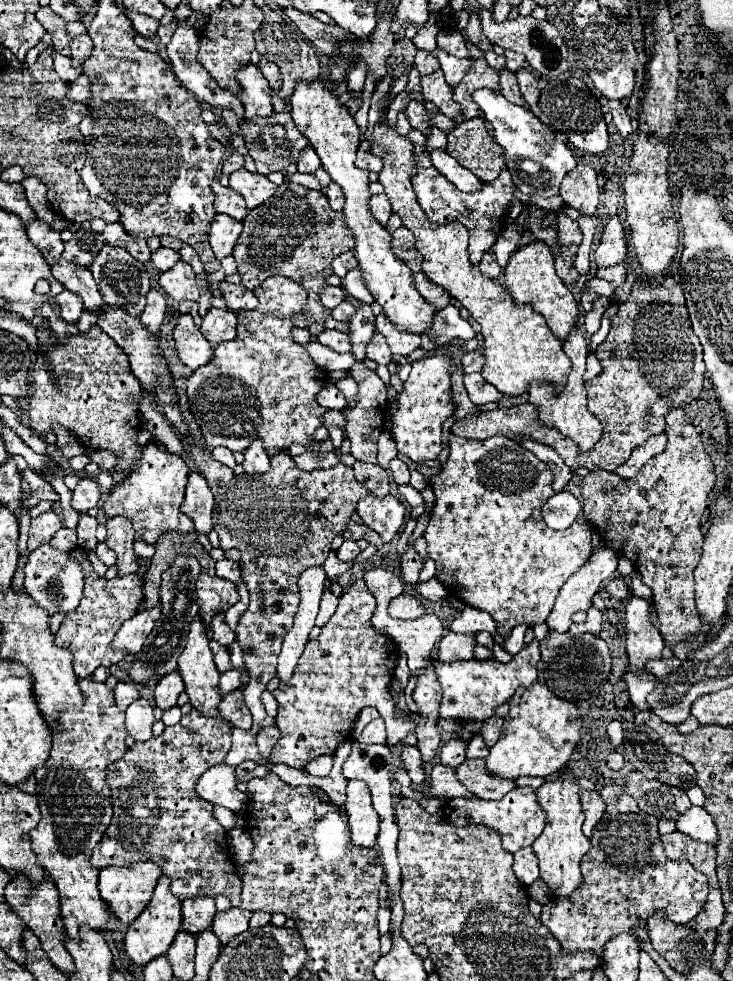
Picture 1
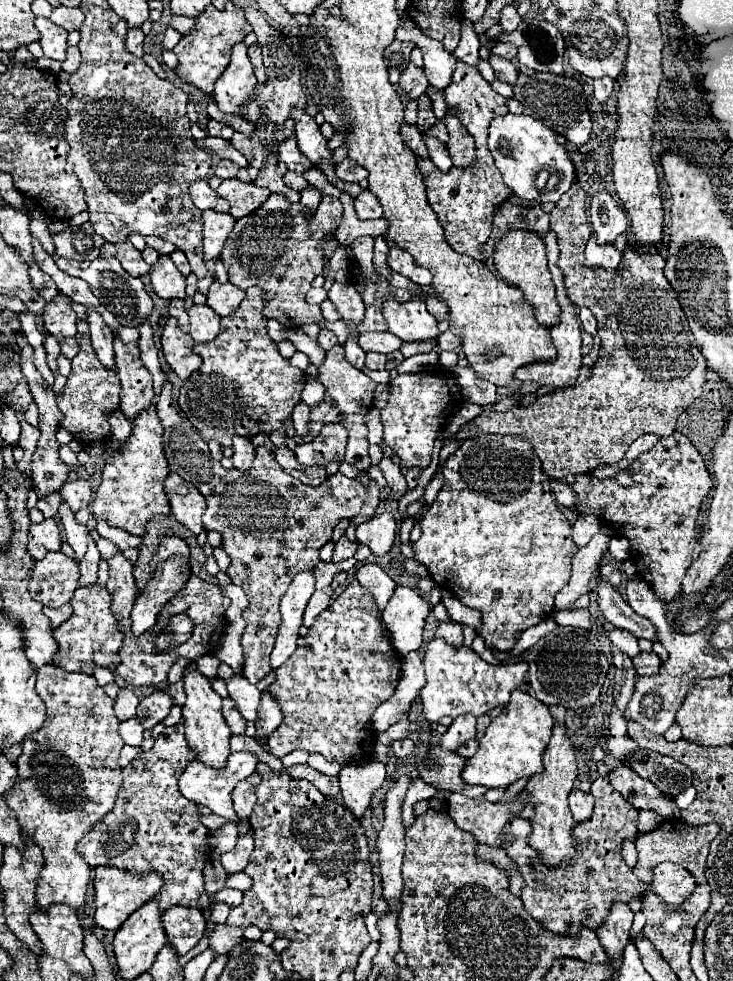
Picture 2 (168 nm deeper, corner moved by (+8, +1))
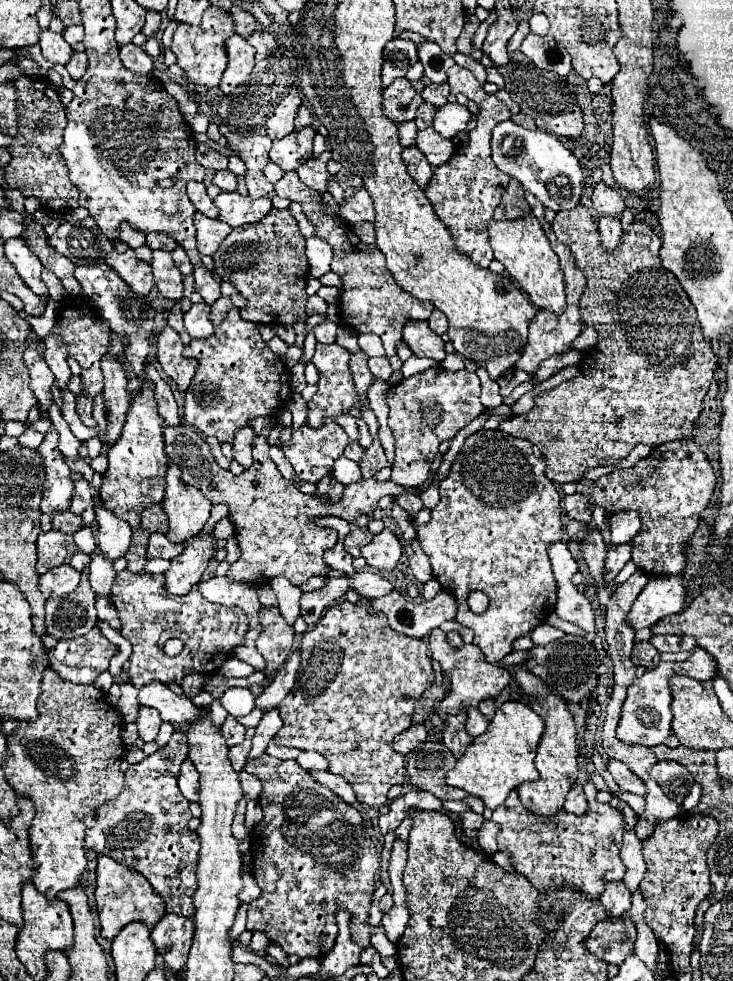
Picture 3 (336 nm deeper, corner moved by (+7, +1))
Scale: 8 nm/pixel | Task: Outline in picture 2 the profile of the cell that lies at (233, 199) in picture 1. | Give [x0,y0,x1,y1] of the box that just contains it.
[189,181,229,213]

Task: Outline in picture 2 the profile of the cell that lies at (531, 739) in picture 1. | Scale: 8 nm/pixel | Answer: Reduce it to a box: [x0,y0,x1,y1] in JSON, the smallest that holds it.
[461,689,553,787]

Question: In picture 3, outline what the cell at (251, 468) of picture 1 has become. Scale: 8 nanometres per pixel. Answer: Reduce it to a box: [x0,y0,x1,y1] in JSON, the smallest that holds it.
[232,427,254,469]

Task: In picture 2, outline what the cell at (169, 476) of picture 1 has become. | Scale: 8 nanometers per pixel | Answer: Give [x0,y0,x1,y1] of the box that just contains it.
[91,407,171,535]

